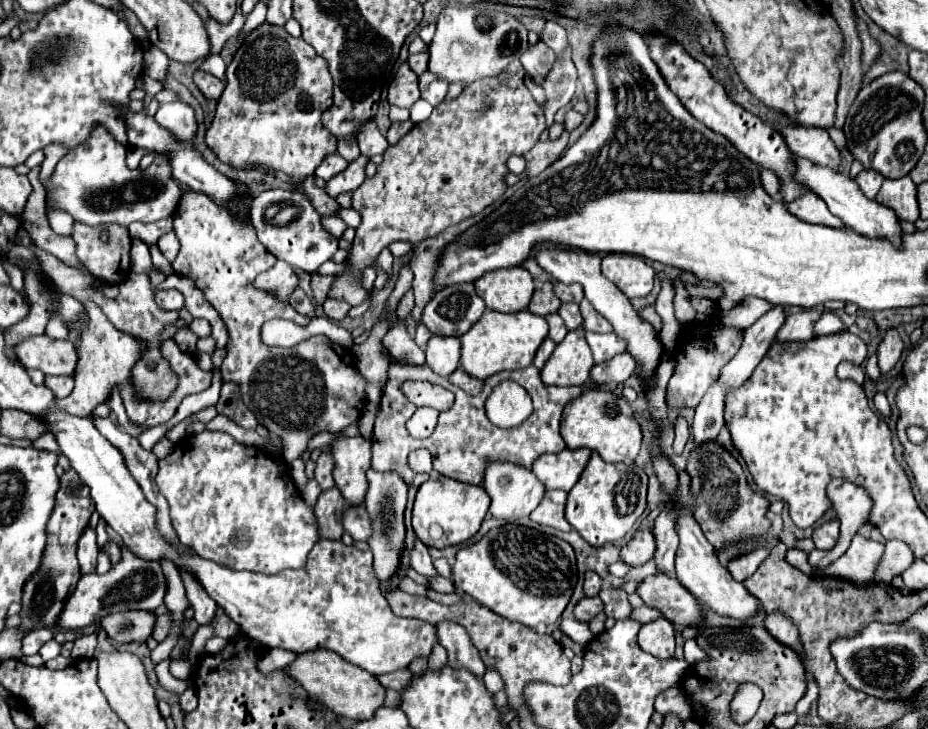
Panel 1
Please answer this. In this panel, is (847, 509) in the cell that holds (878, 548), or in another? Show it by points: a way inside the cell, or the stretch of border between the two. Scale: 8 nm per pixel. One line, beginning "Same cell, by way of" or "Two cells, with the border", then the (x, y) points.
Two cells, with the border (819, 570), (829, 567), (834, 561), (842, 557), (851, 545), (854, 535), (858, 534)

